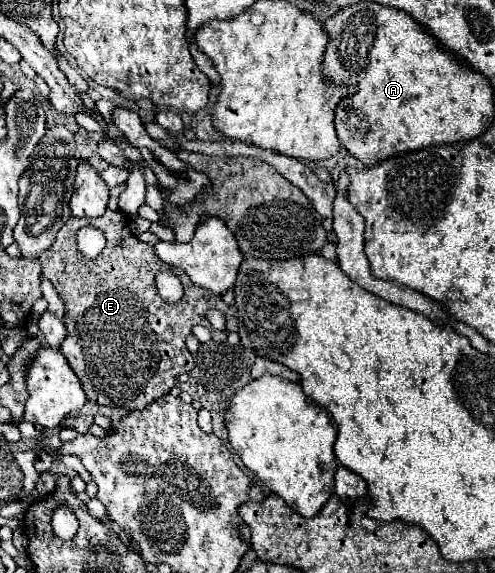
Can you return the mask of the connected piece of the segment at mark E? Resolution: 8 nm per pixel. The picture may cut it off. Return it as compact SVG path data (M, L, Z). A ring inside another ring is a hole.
M109 209L101 219L73 219L73 217L71 217L71 219L61 227L61 231L57 233L55 243L45 251L45 255L41 255L39 261L41 261L41 267L43 267L43 273L41 273L41 275L45 275L45 277L53 283L55 291L59 293L61 301L65 303L65 317L63 317L63 321L65 321L65 327L67 327L67 337L63 339L59 351L65 355L67 363L71 365L71 369L79 375L79 379L81 379L81 383L83 383L83 389L85 389L85 393L87 393L87 399L89 399L89 401L95 401L97 405L123 407L125 411L141 411L145 405L153 403L153 399L159 399L159 397L163 397L163 395L167 395L167 393L171 391L171 387L177 383L177 381L175 381L177 375L181 375L181 373L189 373L189 371L193 369L193 355L191 355L189 349L185 347L185 339L187 339L187 335L191 335L193 325L203 325L203 327L207 327L212 335L212 339L216 342L225 341L227 335L229 335L231 331L237 331L237 309L235 309L235 307L227 307L227 305L223 303L221 297L217 297L217 295L209 295L209 291L205 291L203 287L197 287L197 285L189 279L189 275L185 275L183 269L177 269L177 271L175 271L175 273L179 275L183 287L185 287L185 295L183 295L181 303L177 303L177 305L169 305L169 303L165 303L165 301L157 295L155 275L157 275L159 271L163 271L163 269L171 269L171 267L167 267L167 263L163 263L163 261L155 255L153 245L149 245L149 243L141 243L141 241L129 231L129 223L127 223L127 219L125 219L125 215L123 215L121 211L111 211L111 209ZM81 227L95 227L95 229L101 229L101 231L105 233L107 245L105 245L105 251L101 251L101 253L97 255L97 259L89 259L89 257L85 257L85 255L77 249L75 233L77 233ZM207 309L219 309L221 313L225 313L225 317L227 317L227 329L225 329L225 331L215 330L209 325L209 321L205 319L205 311L207 311Z

